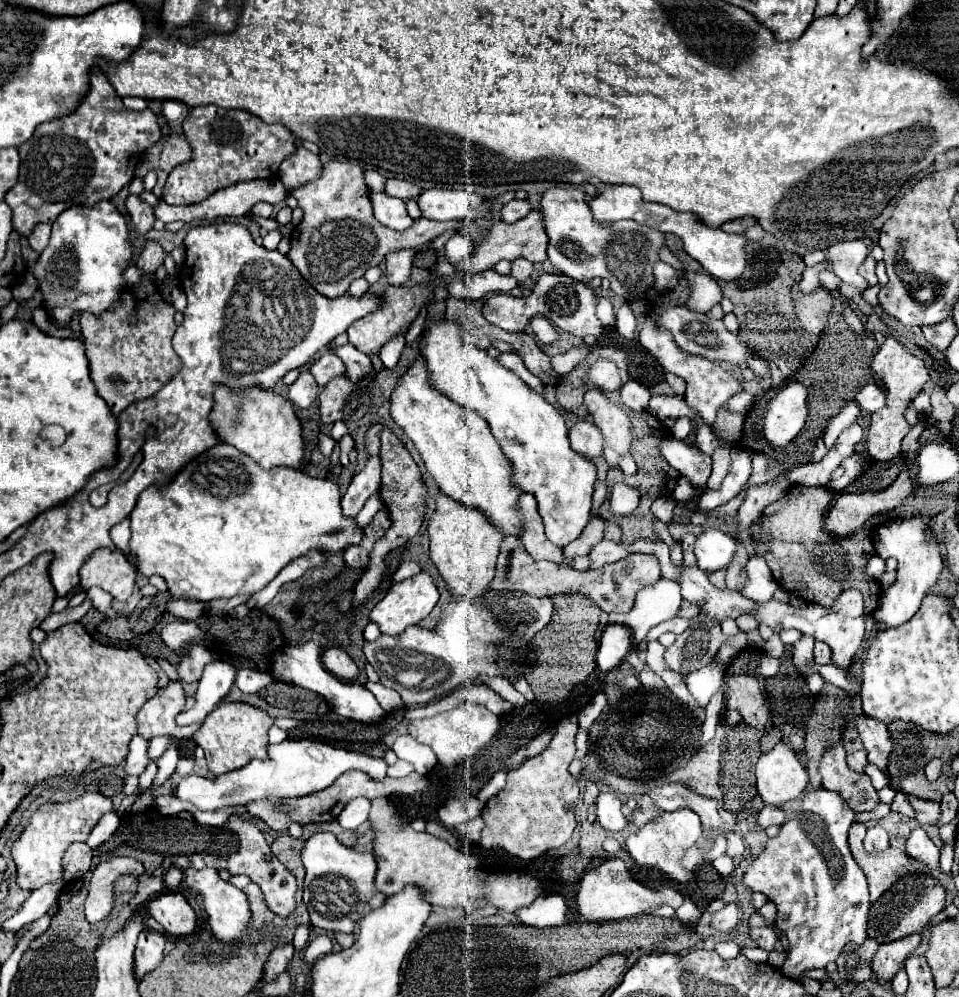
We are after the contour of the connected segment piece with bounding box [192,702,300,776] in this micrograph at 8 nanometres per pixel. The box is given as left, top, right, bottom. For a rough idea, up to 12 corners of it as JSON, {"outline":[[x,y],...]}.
{"outline":[[220,702],[194,732],[214,776],[266,758],[274,719],[246,702]]}

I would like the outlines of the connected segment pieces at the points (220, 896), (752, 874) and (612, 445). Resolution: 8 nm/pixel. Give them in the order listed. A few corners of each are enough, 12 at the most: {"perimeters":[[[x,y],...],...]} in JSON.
{"perimeters":[[[216,868],[184,870],[202,896],[212,934],[240,942],[250,926],[248,896]],[[808,792],[744,874],[776,904],[782,972],[862,944],[854,810]],[[598,388],[584,404],[602,432],[607,464],[630,452],[630,418]]]}

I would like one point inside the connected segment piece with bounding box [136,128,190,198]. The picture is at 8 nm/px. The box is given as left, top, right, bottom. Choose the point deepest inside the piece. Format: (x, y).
(171, 150)

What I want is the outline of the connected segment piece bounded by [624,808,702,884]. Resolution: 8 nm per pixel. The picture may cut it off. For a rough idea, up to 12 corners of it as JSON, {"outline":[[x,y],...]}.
{"outline":[[688,808],[662,812],[624,846],[636,864],[684,884],[680,860],[702,832]]}

